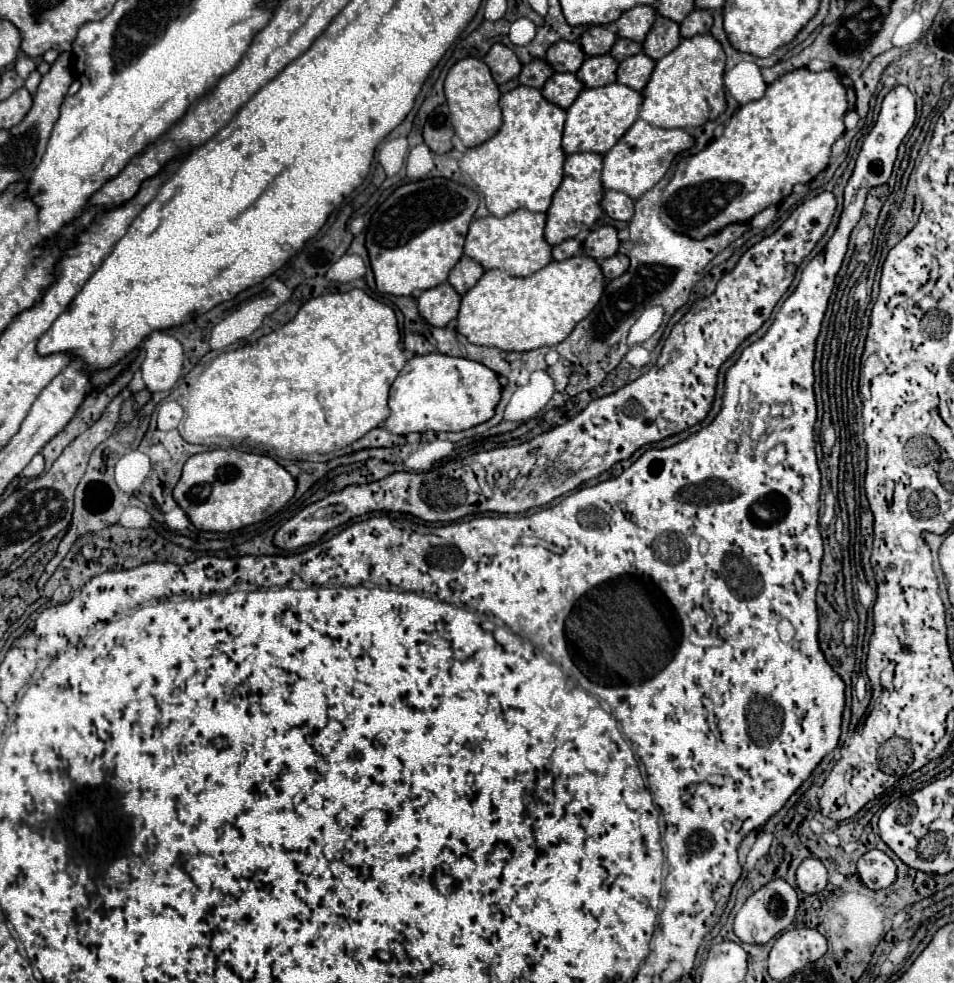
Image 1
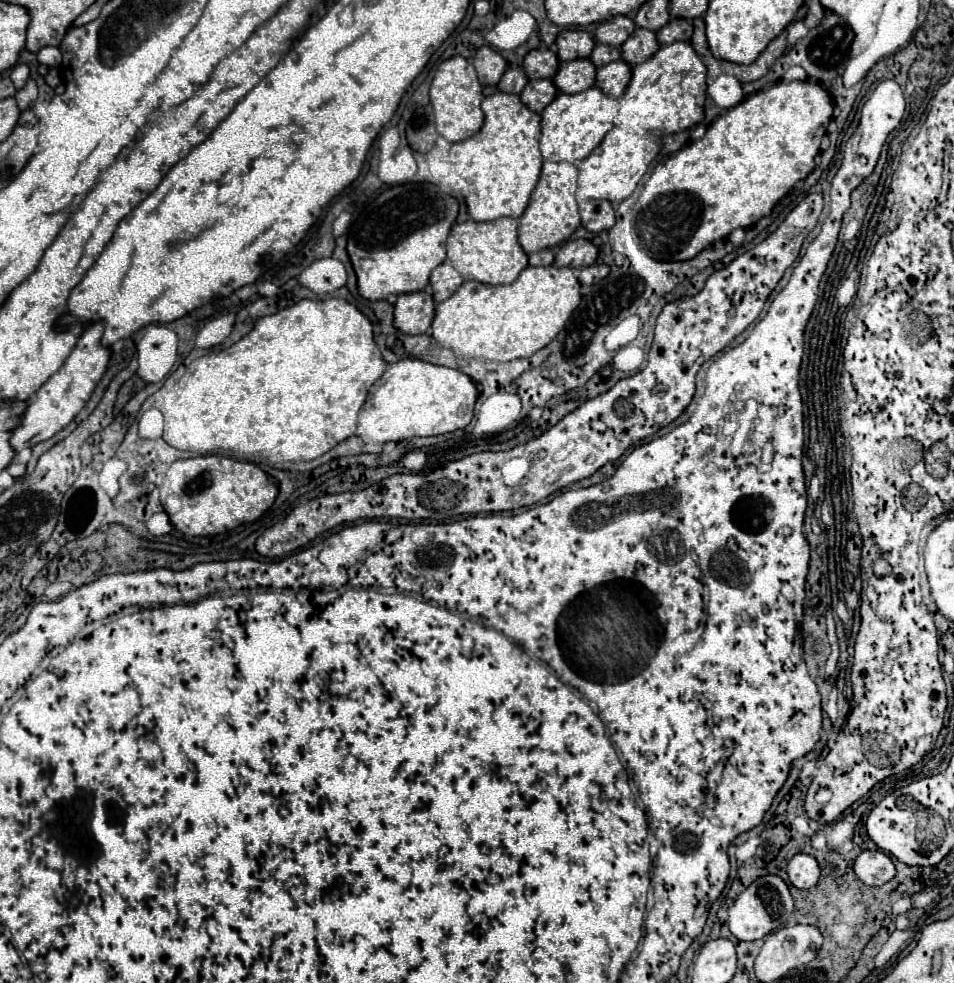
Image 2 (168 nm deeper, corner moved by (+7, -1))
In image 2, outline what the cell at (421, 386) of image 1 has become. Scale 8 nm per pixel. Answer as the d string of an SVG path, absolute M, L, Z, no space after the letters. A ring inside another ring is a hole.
M402 359L388 365L380 381L372 385L368 401L358 417L356 433L364 441L372 443L450 433L456 429L464 429L472 421L476 399L476 381L466 373L420 359Z

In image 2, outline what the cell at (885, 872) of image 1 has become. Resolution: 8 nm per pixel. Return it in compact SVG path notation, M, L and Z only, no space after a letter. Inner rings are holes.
M862 851L854 861L854 873L864 885L884 885L896 875L892 859L882 851Z

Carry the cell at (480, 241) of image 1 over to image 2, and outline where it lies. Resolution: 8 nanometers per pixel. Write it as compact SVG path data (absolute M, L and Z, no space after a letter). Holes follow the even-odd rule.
M502 217L486 223L472 219L466 223L456 223L446 241L448 261L462 273L464 279L474 279L490 285L512 283L528 267L528 255L518 241L518 225L520 221L514 217Z

